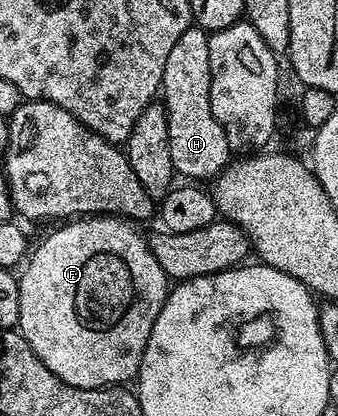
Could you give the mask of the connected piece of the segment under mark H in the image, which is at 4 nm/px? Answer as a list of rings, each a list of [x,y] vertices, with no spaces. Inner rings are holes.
[[[191,25],[175,41],[171,54],[167,56],[167,65],[163,69],[159,95],[167,113],[167,133],[174,172],[178,176],[186,175],[189,178],[186,180],[189,181],[216,180],[231,162],[231,148],[223,133],[223,125],[219,125],[219,121],[215,121],[215,113],[211,113],[211,49],[209,35],[203,28]]]

